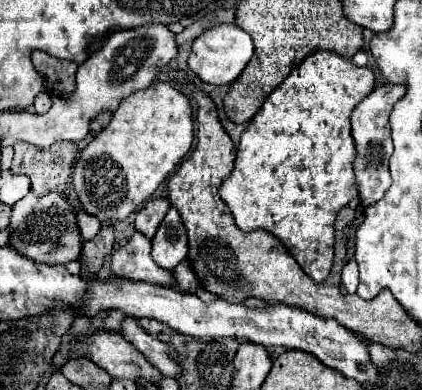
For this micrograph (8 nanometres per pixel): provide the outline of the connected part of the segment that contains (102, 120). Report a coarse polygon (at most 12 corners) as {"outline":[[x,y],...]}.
{"outline":[[101,112],[91,120],[91,132],[101,132],[113,112]]}

